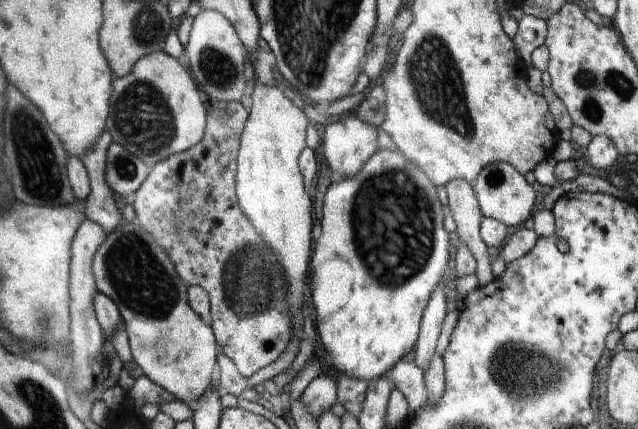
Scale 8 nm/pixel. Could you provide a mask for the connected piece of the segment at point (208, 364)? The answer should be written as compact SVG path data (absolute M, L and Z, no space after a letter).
M136 220L124 222L108 232L107 240L93 258L93 278L97 290L108 296L121 313L134 365L139 366L151 382L165 388L174 399L187 405L191 404L191 400L197 400L211 384L211 372L217 362L216 336L213 336L211 328L205 326L205 322L189 306L187 286L183 284L176 263L165 247L144 226L139 226Z

